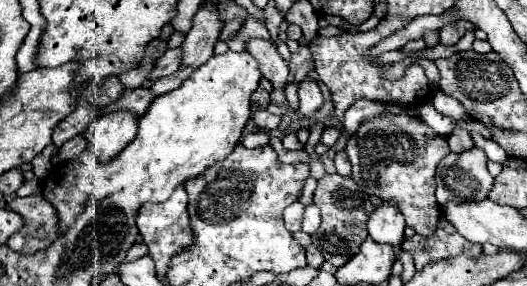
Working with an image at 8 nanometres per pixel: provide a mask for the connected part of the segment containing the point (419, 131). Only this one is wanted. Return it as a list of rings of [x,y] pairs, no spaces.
[[[409,114],[381,116],[381,118],[369,120],[369,122],[363,122],[357,128],[357,134],[353,134],[349,138],[345,152],[353,166],[353,180],[357,182],[357,186],[361,186],[361,190],[365,190],[367,194],[375,194],[381,200],[395,200],[407,220],[407,226],[411,226],[421,236],[433,234],[433,230],[437,228],[439,216],[441,216],[441,208],[435,200],[435,170],[437,170],[439,160],[449,154],[447,138],[433,134],[433,130],[429,130],[429,126],[425,126],[425,122],[421,122],[419,118],[413,118]]]

